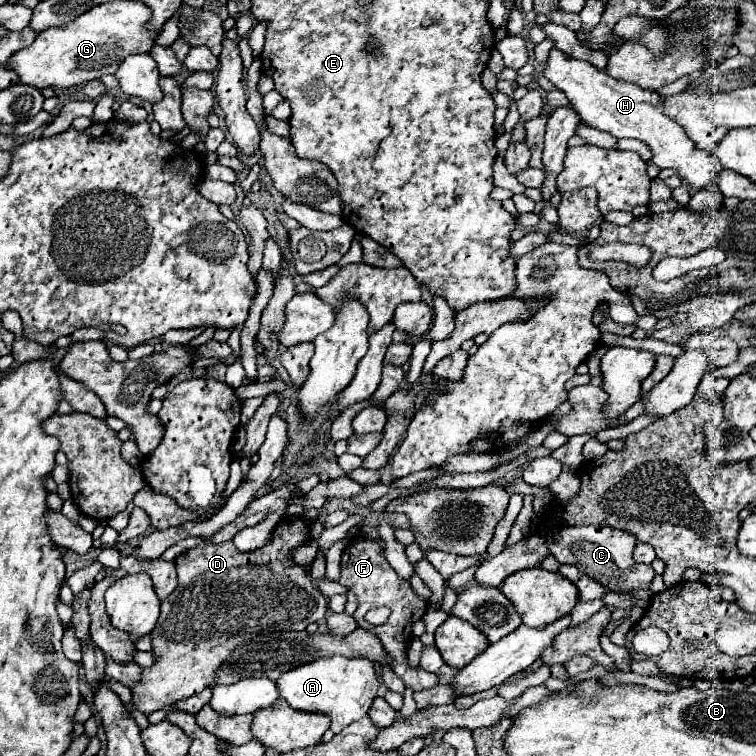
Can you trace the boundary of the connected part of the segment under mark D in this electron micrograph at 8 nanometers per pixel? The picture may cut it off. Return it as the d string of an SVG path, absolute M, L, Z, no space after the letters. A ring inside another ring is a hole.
M303 516L281 520L273 530L273 538L263 548L253 552L239 552L235 544L227 540L221 544L207 542L195 546L175 558L179 584L173 590L173 596L167 596L167 600L161 602L161 616L151 632L153 654L157 656L157 662L143 670L141 682L133 688L133 704L141 712L151 714L213 686L225 660L235 652L237 646L249 642L255 634L271 630L305 630L311 622L325 618L327 600L315 588L309 570L293 564L293 560L285 554L309 540L307 530L311 530L311 524L303 520Z

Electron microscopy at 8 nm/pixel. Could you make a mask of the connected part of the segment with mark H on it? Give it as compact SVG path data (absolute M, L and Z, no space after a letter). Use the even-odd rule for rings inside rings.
M557 48L551 50L545 64L545 76L559 90L565 92L567 100L579 112L581 120L591 128L605 130L615 138L637 138L645 142L653 152L653 162L659 168L673 168L677 176L695 190L711 188L717 174L723 170L719 160L705 150L697 150L685 128L681 128L673 118L663 114L663 96L655 91L643 90L635 84L611 78L605 70L597 70L585 60L565 56Z

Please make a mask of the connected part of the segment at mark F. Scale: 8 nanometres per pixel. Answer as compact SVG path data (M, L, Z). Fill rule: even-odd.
M357 534L355 540L349 540L347 548L343 550L341 556L341 576L339 576L339 584L343 584L347 590L353 590L357 594L359 606L353 614L353 618L357 620L357 624L361 628L367 628L371 632L377 632L381 644L385 646L387 652L393 652L393 670L395 674L409 686L413 688L413 692L421 692L421 690L431 690L435 686L439 686L439 678L437 674L429 674L425 670L419 668L411 668L407 664L407 646L411 642L411 626L423 618L423 614L427 612L427 600L421 598L413 586L409 584L409 580L403 580L397 576L397 572L389 566L389 562L383 556L383 548L379 546L377 540L367 538L365 534ZM377 606L387 606L391 608L391 616L385 624L381 626L373 626L365 620L365 614L371 608Z

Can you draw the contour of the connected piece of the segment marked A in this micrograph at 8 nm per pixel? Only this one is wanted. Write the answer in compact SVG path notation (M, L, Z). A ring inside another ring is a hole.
M329 656L319 658L313 664L303 664L301 668L293 668L293 672L285 672L277 680L281 688L281 698L289 702L291 708L299 708L305 712L321 712L329 716L331 730L339 734L351 722L363 718L373 704L379 678L375 672L375 664L367 658L343 658L343 656Z

